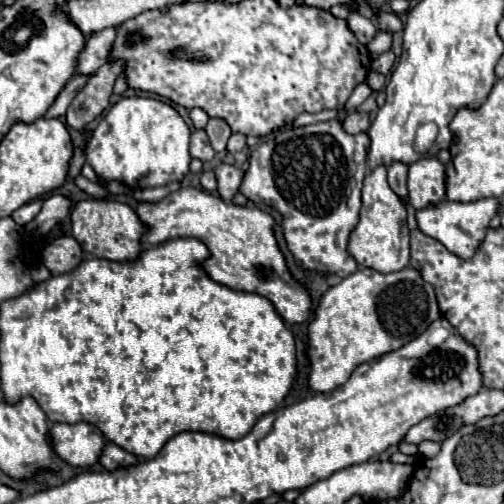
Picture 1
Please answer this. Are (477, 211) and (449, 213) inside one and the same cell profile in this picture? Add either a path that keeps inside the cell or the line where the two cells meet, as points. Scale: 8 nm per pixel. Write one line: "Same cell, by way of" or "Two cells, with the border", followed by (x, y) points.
Same cell, by way of (463, 211)

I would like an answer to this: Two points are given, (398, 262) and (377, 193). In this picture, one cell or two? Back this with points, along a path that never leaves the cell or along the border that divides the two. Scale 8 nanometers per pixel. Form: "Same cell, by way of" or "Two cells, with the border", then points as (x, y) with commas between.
Same cell, by way of (397, 265), (384, 253), (398, 214), (393, 202)

